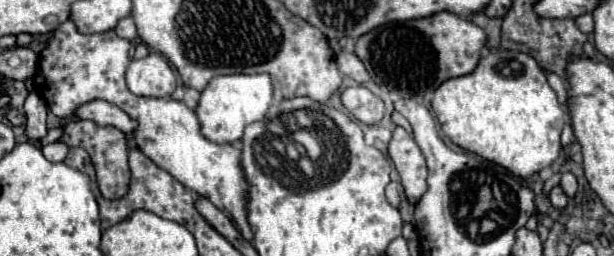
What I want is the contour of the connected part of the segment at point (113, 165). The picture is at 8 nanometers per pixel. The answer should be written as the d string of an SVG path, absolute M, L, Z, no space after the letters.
M72 119L70 123L66 123L62 127L62 131L64 131L62 137L60 137L62 143L66 143L68 147L82 147L92 157L92 163L96 167L100 193L106 199L122 199L128 193L128 185L130 185L126 133L122 133L116 127L100 127L94 121L82 121L82 119Z

